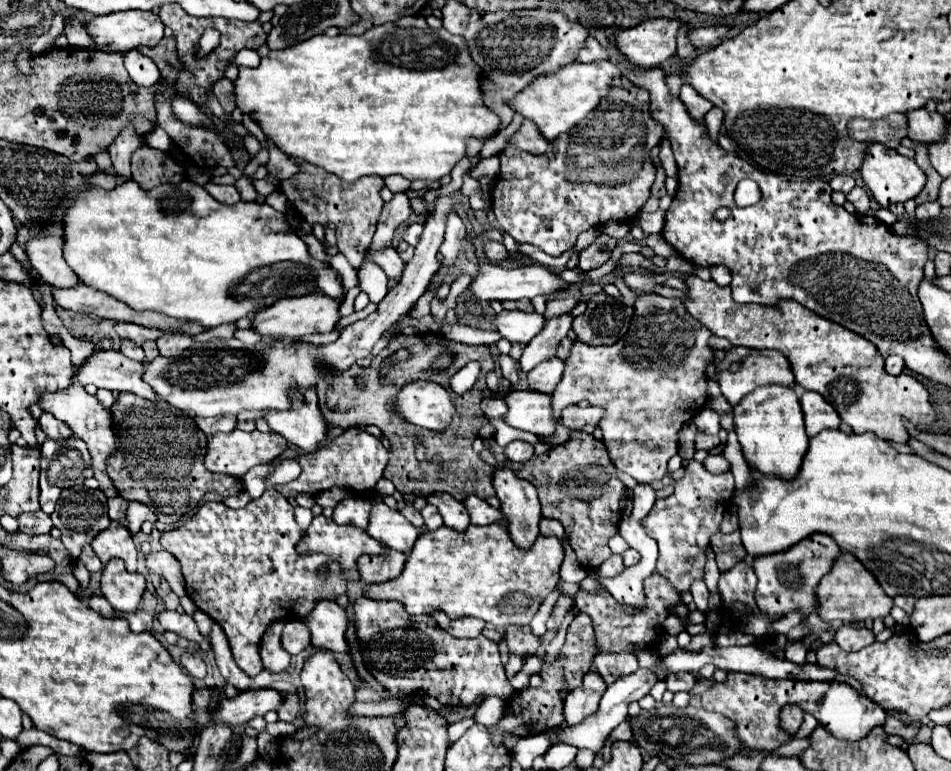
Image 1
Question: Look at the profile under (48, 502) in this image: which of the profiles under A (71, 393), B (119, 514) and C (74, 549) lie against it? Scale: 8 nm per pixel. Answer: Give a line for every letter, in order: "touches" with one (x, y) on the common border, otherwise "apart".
A: touches (89, 452)
B: apart
C: touches (60, 494)

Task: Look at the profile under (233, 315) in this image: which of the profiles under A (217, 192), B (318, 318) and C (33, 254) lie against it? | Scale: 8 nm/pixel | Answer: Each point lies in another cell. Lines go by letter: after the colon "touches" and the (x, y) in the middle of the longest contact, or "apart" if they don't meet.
A: touches (217, 199)
B: touches (298, 295)
C: touches (67, 262)

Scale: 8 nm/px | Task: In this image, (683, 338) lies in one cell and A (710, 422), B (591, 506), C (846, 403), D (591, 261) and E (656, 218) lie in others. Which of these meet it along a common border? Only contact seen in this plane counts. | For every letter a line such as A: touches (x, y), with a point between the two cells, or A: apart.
A: touches (697, 412)
B: touches (608, 454)
C: touches (696, 318)
D: apart
E: apart

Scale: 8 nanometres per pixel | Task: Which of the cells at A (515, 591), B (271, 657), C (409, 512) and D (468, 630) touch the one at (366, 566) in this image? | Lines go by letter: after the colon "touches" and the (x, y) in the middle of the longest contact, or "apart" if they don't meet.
A: touches (395, 577)
B: apart
C: apart
D: apart

